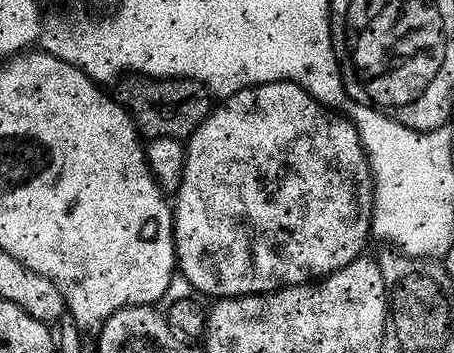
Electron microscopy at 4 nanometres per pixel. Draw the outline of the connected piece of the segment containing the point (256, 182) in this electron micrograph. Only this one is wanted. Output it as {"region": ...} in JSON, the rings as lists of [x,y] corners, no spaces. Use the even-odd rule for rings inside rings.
{"region":[[[282,80],[279,83],[243,88],[235,95],[224,97],[186,141],[182,182],[175,193],[177,199],[175,204],[173,202],[172,235],[175,238],[178,269],[195,290],[197,288],[205,294],[223,298],[262,295],[265,292],[278,291],[281,287],[294,286],[319,278],[316,272],[311,272],[311,268],[315,268],[315,256],[307,256],[307,244],[303,244],[303,236],[295,236],[295,232],[303,232],[303,224],[307,224],[307,220],[315,220],[311,212],[319,212],[319,152],[311,152],[311,136],[295,140],[293,146],[279,145],[279,124],[275,124],[275,112],[279,112],[279,96],[271,92],[271,88],[294,88],[295,85]]]}

